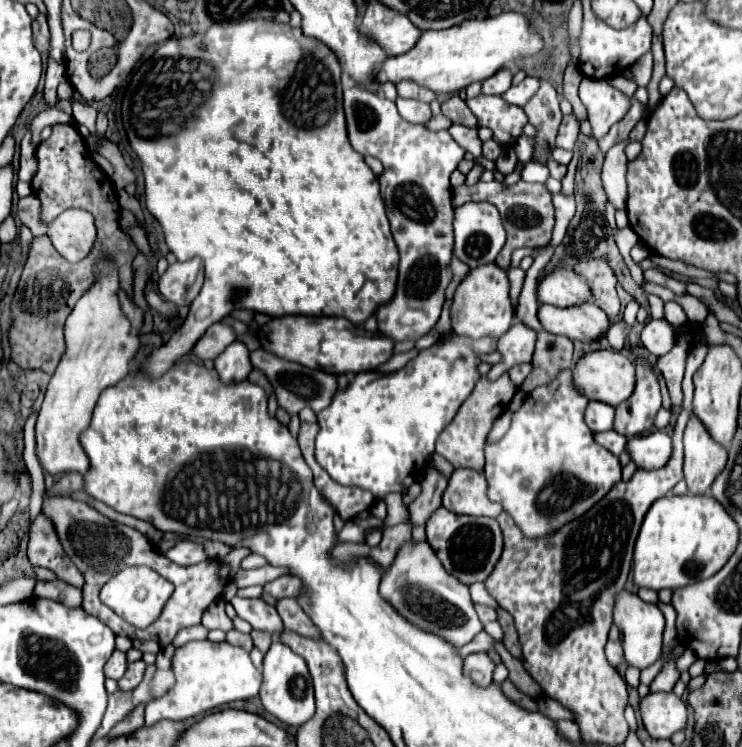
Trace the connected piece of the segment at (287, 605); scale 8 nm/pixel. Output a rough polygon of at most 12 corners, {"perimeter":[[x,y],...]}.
{"perimeter":[[294,598],[280,600],[284,626],[300,636],[322,638]]}

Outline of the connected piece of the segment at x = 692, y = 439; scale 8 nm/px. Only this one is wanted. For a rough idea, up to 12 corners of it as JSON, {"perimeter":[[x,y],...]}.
{"perimeter":[[690,416],[684,478],[690,494],[708,494],[726,450]]}

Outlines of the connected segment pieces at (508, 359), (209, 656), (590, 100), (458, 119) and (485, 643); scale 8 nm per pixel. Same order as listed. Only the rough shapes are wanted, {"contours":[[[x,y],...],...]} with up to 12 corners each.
{"contours":[[[516,322],[500,340],[502,362],[486,374],[490,380],[512,366],[530,362],[536,332]],[[228,642],[176,648],[176,682],[146,726],[258,694],[262,672]],[[582,78],[580,100],[602,138],[630,110],[606,80]],[[452,94],[442,102],[442,114],[452,124],[476,126],[466,102]],[[482,630],[472,642],[458,648],[464,658],[472,652],[488,652],[496,640]]]}

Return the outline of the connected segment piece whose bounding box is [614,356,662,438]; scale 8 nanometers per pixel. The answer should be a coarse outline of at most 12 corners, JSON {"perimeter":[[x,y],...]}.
{"perimeter":[[636,358],[636,388],[616,406],[614,430],[626,438],[654,428],[662,406],[658,378]]}

